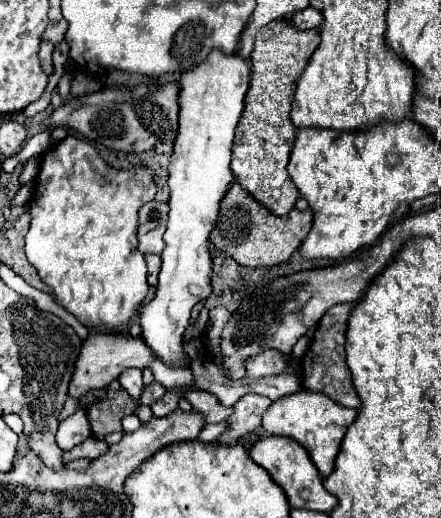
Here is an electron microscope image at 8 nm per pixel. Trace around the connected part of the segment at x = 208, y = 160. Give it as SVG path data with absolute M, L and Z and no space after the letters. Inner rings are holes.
M213 49L203 63L185 71L179 81L179 129L169 159L169 217L163 235L163 265L155 297L145 303L139 313L145 343L169 367L191 363L191 357L181 345L183 333L189 325L193 305L205 301L213 291L209 235L219 219L219 203L233 183L233 173L229 169L233 131L243 111L249 75L251 67L239 53L227 55Z

